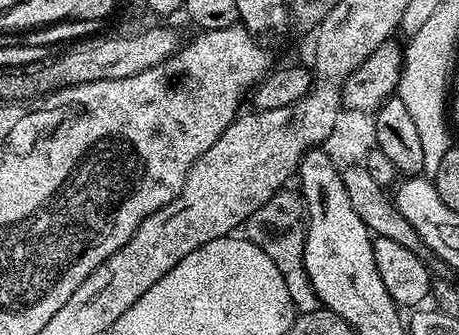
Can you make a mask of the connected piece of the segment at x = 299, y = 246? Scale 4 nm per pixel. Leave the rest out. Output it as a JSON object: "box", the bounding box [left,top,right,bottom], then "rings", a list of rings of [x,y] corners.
{"box":[244,190,320,312],"rings":[[[281,190],[254,212],[244,225],[245,237],[274,262],[286,282],[293,307],[299,312],[314,312],[320,306],[304,266],[307,209],[303,197],[295,191]]]}

